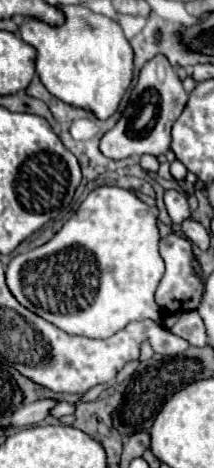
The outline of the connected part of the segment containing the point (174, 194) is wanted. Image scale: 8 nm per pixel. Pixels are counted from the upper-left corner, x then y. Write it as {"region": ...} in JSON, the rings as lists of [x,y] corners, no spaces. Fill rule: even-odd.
{"region":[[[167,190],[165,192],[165,206],[167,206],[167,212],[169,212],[171,220],[177,222],[177,224],[181,224],[185,218],[191,216],[187,198],[177,190]]]}

